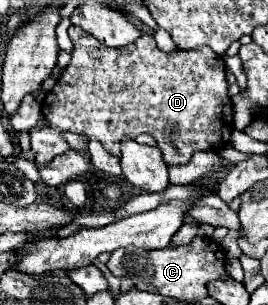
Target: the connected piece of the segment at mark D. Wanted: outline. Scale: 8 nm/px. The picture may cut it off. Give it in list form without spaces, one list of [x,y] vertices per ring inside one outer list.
[[[70,26],[68,34],[74,44],[72,60],[58,78],[54,90],[48,92],[42,102],[42,114],[46,124],[30,132],[30,146],[36,154],[38,166],[44,166],[54,156],[68,152],[68,142],[64,140],[66,132],[96,138],[114,156],[118,156],[118,146],[124,138],[136,138],[138,134],[146,132],[156,140],[168,166],[188,164],[192,154],[198,150],[220,150],[226,146],[232,134],[232,100],[228,96],[226,64],[214,50],[202,46],[196,50],[166,54],[156,46],[152,34],[142,34],[136,42],[124,48],[108,48],[92,34],[76,26]]]

